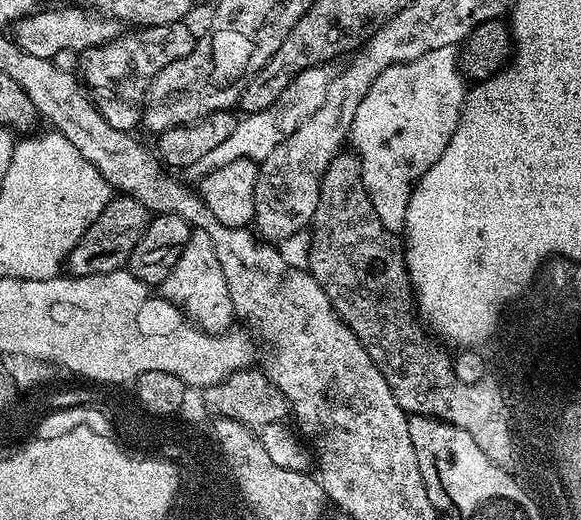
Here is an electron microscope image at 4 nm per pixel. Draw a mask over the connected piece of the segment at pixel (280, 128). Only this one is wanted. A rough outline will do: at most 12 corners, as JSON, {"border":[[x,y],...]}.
{"border":[[333,63],[296,74],[268,110],[184,170],[201,181],[228,162],[266,160],[320,110]]}

